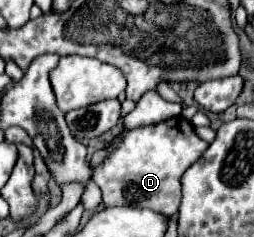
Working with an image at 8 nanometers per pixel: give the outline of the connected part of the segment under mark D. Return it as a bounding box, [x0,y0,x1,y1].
[93,117,209,217]

